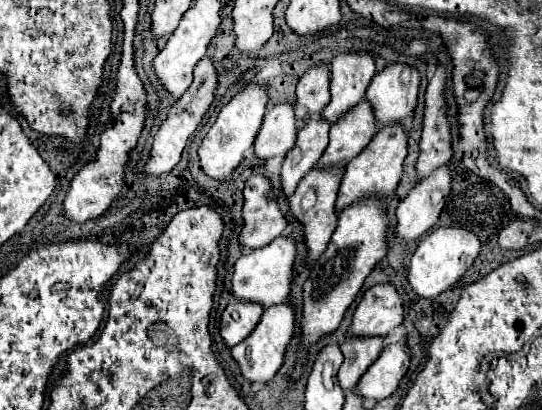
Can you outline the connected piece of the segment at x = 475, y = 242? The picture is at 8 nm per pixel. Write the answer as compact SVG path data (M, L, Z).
M439 227L435 229L431 235L427 235L419 247L415 249L411 263L409 263L409 271L407 271L407 281L411 285L411 289L425 299L433 299L439 293L443 293L445 289L453 287L459 277L473 265L475 257L479 255L479 239L471 233L465 231L461 227Z

